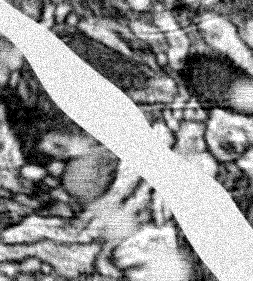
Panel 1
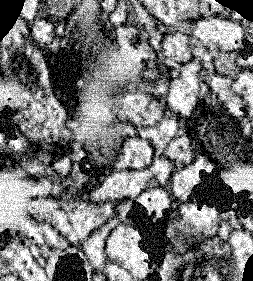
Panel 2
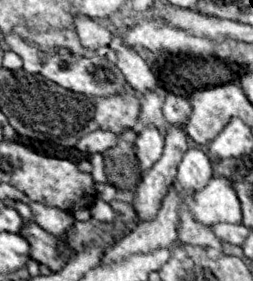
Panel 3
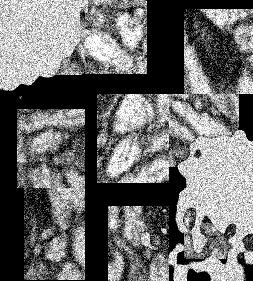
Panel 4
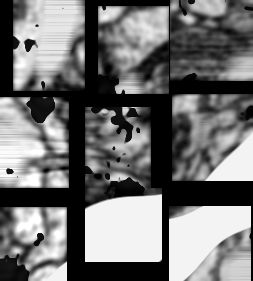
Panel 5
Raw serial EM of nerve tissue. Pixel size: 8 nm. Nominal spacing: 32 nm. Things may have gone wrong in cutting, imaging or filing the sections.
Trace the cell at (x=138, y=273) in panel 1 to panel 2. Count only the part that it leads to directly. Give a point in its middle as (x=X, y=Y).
(x=119, y=278)

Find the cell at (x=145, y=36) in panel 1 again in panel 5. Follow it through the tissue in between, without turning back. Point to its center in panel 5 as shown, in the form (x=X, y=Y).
(x=218, y=144)

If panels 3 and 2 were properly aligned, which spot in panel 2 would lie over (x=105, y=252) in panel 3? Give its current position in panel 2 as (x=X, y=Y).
(x=34, y=199)

